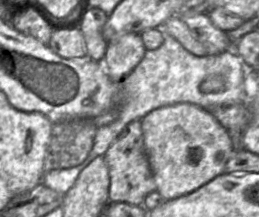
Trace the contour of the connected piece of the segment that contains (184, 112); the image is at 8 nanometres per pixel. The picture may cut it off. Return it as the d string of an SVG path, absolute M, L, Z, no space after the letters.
M191 103L154 109L140 121L156 191L165 200L187 195L223 174L226 162L234 152L230 133L207 109Z

